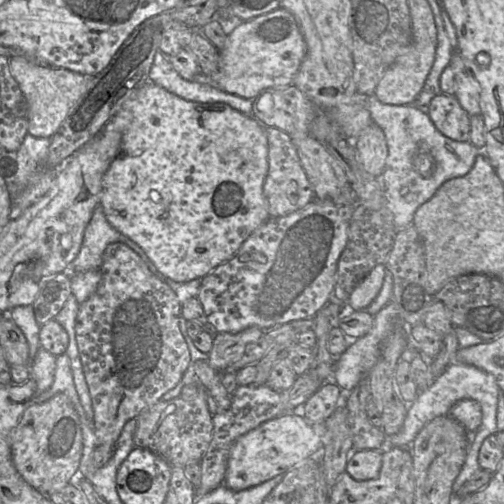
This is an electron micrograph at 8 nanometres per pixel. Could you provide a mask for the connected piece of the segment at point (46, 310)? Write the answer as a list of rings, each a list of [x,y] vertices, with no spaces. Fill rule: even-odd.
[[[67,272],[46,279],[32,304],[37,323],[43,325],[54,319],[71,294],[71,276]]]

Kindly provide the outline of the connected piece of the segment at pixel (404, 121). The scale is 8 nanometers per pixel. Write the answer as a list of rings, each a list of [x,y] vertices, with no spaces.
[[[368,95],[367,108],[372,122],[382,129],[386,138],[388,155],[380,180],[397,230],[412,225],[416,210],[431,199],[444,182],[465,176],[477,155],[485,154],[484,149],[478,149],[470,141],[456,141],[441,134],[428,113],[419,110],[415,103],[384,104],[375,95]]]

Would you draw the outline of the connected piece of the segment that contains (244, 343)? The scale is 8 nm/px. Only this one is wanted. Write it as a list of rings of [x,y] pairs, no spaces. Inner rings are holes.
[[[256,326],[238,333],[215,333],[213,347],[209,352],[209,365],[217,371],[223,371],[238,360],[246,347],[256,342],[263,333],[264,330]]]

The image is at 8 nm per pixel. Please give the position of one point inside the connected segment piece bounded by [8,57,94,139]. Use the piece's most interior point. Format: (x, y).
(50, 93)

